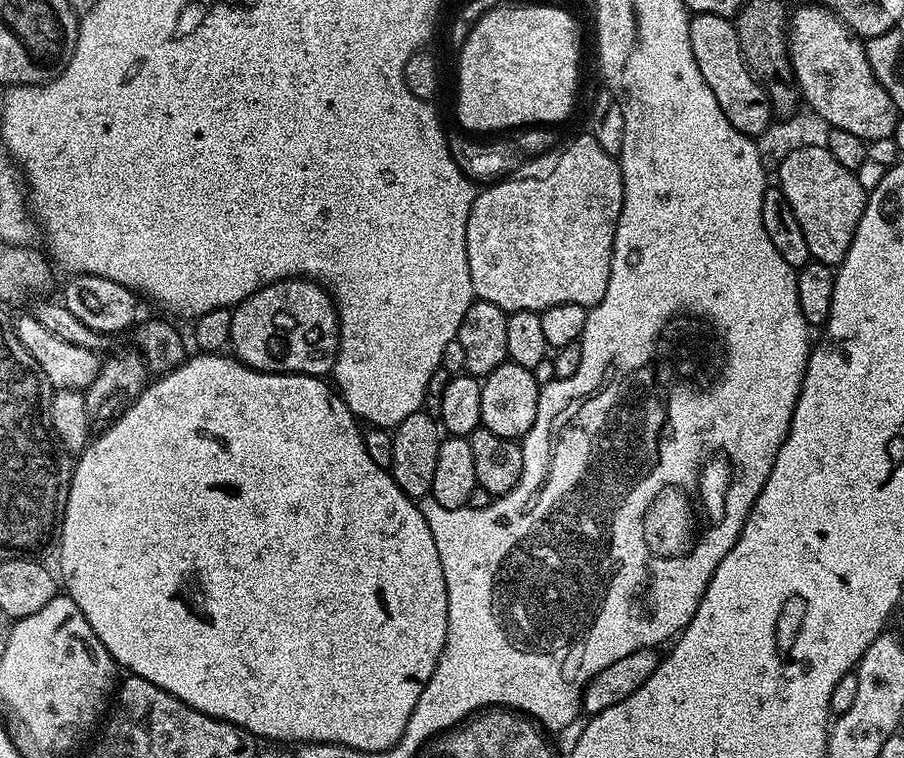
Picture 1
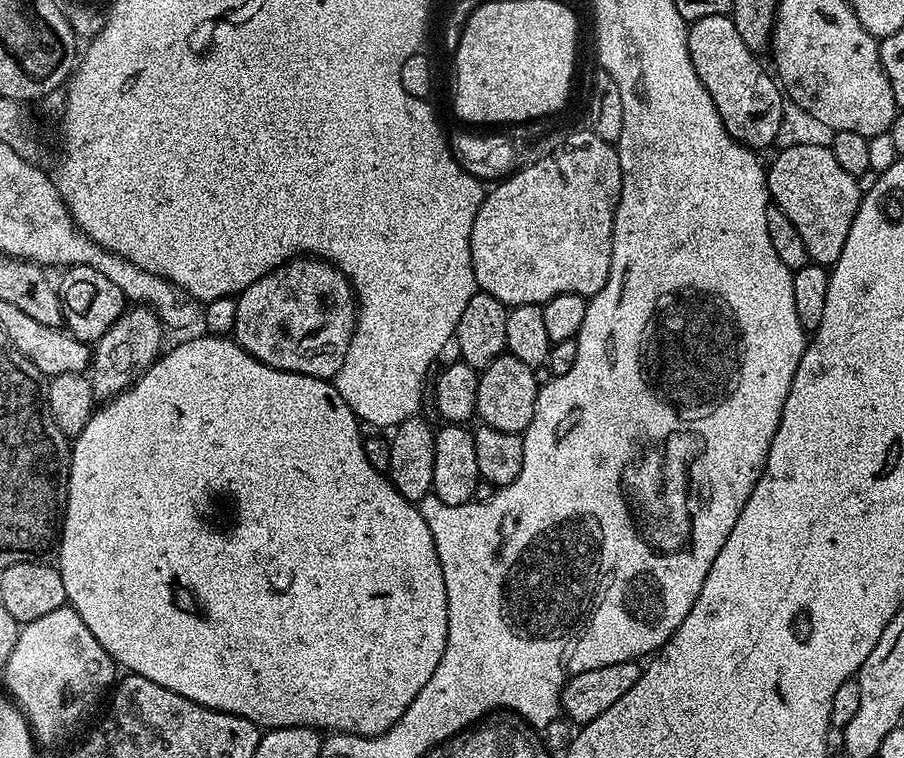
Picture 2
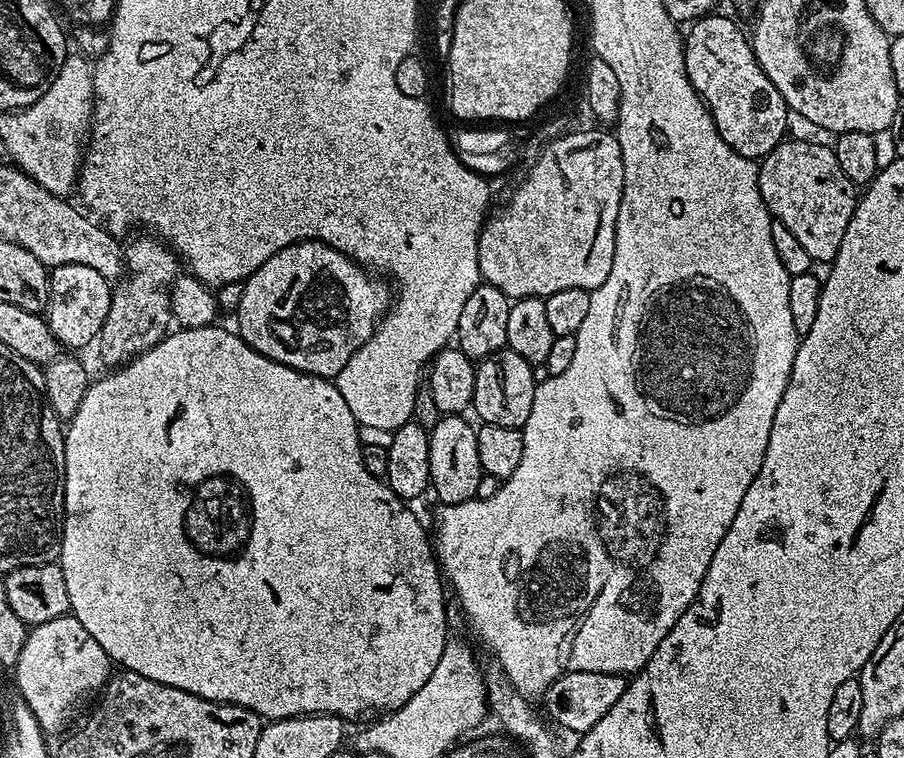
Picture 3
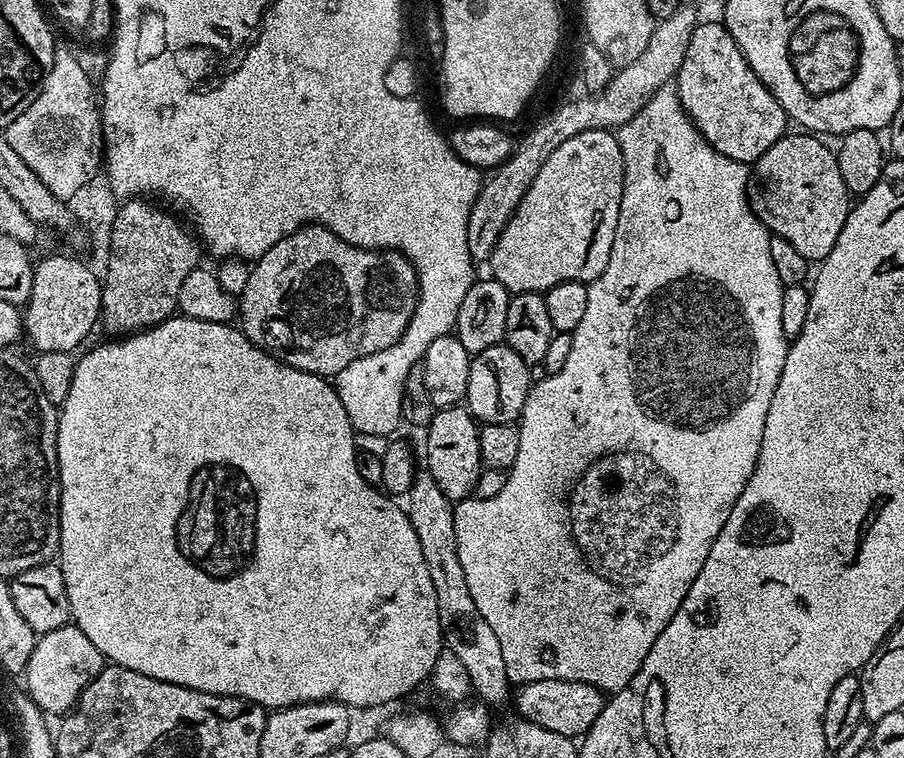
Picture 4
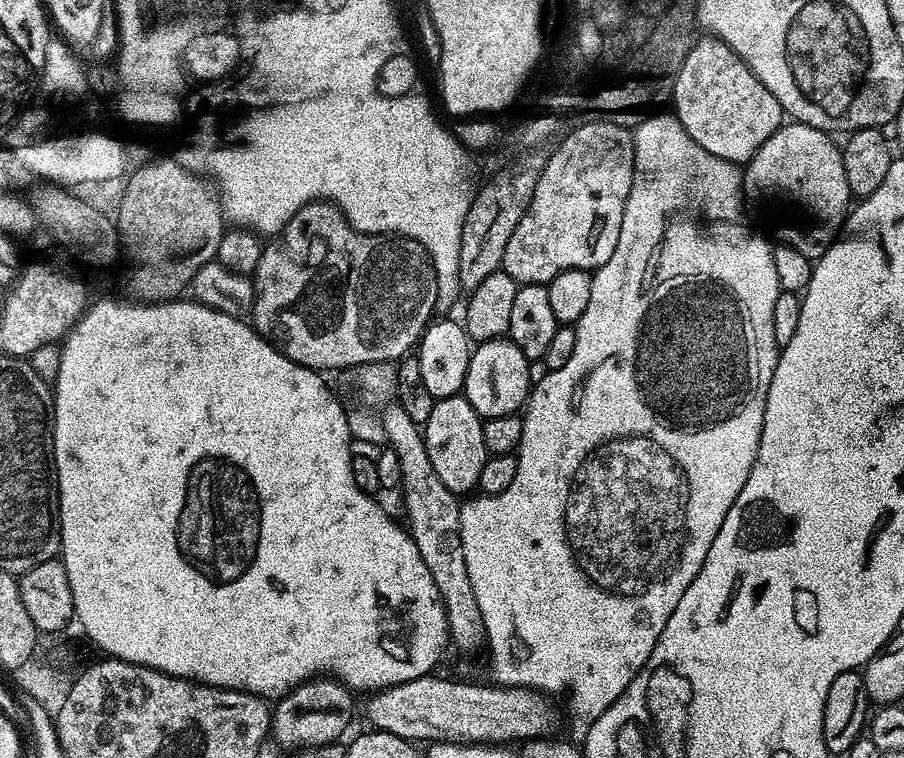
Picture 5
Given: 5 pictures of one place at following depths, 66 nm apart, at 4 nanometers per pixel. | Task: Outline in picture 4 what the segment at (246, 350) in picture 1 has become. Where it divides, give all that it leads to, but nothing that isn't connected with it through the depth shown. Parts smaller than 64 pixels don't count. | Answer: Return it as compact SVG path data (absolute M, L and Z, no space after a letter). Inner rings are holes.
M317 223L303 224L282 242L274 242L251 269L250 282L238 297L238 327L244 337L283 364L325 378L334 378L360 356L398 343L420 298L416 268L403 254L359 248Z

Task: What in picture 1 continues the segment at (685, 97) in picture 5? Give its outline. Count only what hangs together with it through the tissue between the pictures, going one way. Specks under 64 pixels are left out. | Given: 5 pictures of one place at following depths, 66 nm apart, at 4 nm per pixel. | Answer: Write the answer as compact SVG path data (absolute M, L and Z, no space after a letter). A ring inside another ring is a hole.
M714 14L693 15L688 21L688 29L694 62L698 62L698 70L702 70L706 86L710 86L718 106L722 106L722 114L730 118L730 126L734 126L734 130L753 138L760 137L773 123L774 109L769 89L748 69L738 42L735 23Z

